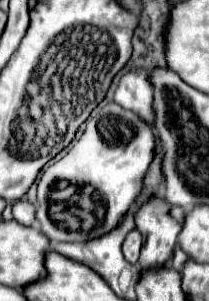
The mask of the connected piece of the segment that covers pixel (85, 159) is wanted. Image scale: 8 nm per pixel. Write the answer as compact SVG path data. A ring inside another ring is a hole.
M114 102L106 104L86 124L88 126L86 126L82 138L74 142L74 146L68 150L68 154L62 160L58 160L50 168L46 168L46 172L42 174L42 178L38 182L36 220L40 222L40 230L48 236L50 242L90 240L90 238L96 238L96 236L112 230L112 226L116 226L116 222L120 222L120 218L124 216L124 210L128 210L128 206L132 206L132 202L136 200L136 194L140 194L140 182L142 182L142 178L152 162L152 156L154 156L152 128L144 120L140 120L138 114L124 110L122 106L118 106ZM60 178L68 178L78 184L90 184L100 192L100 196L106 202L106 214L104 214L104 220L100 226L92 228L90 232L84 232L84 230L70 232L70 230L58 228L50 220L50 216L48 216L50 184Z

